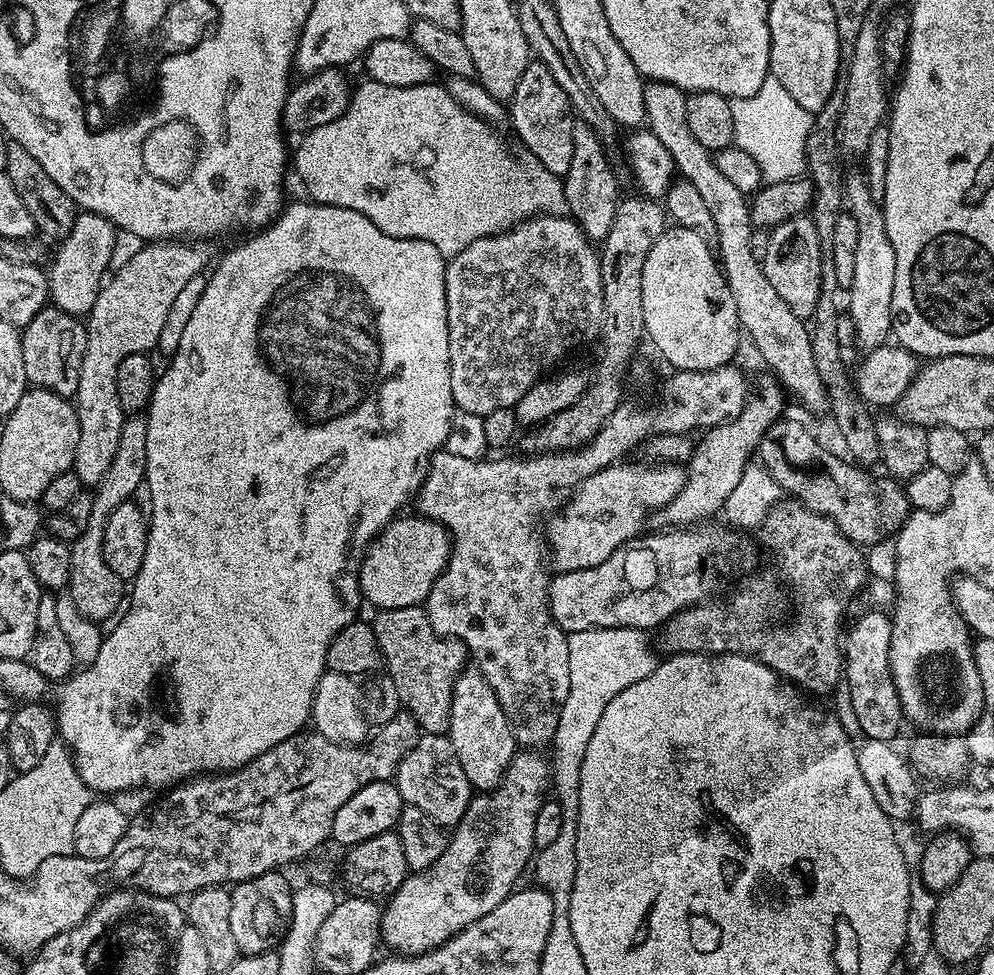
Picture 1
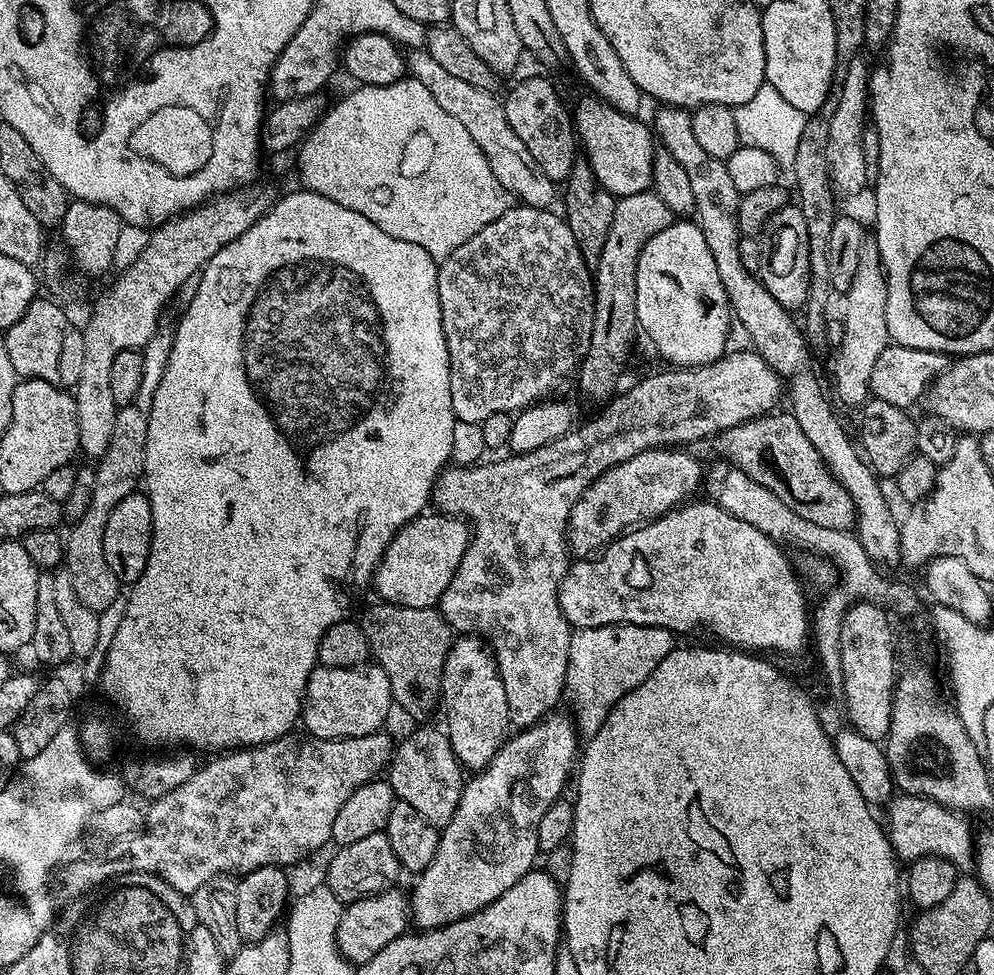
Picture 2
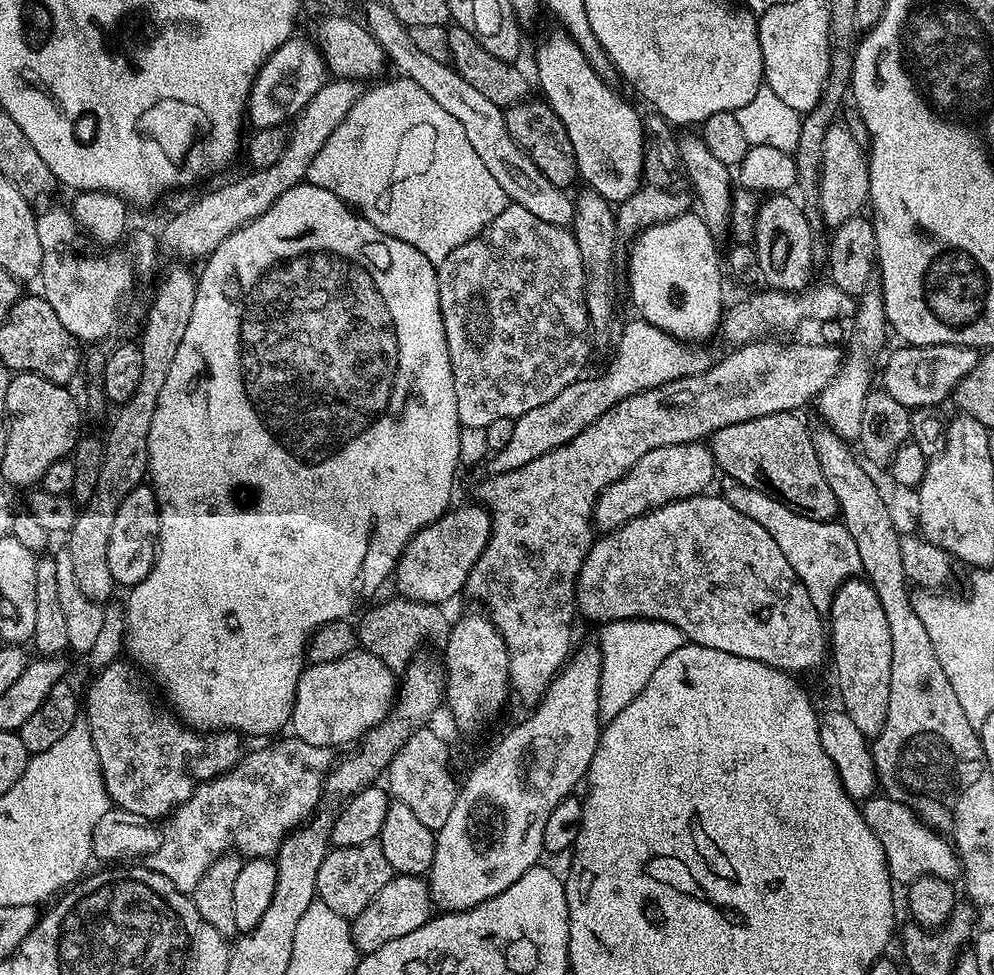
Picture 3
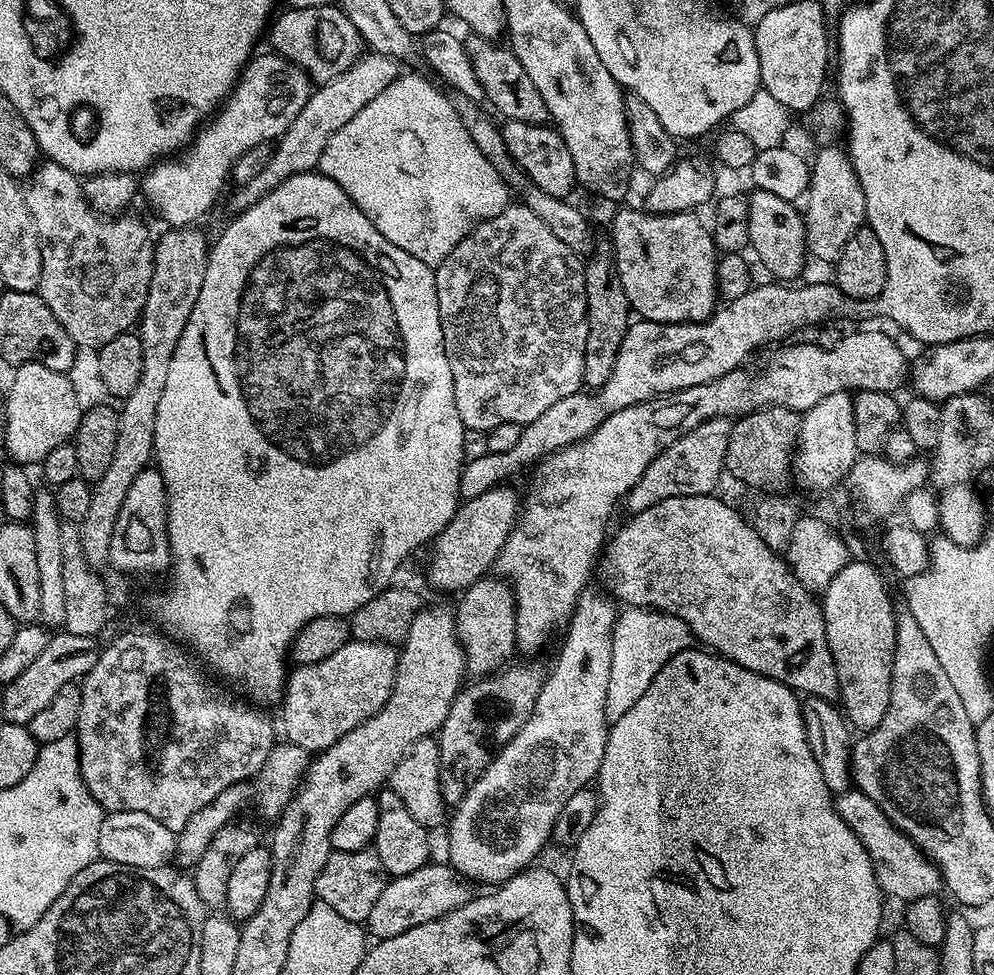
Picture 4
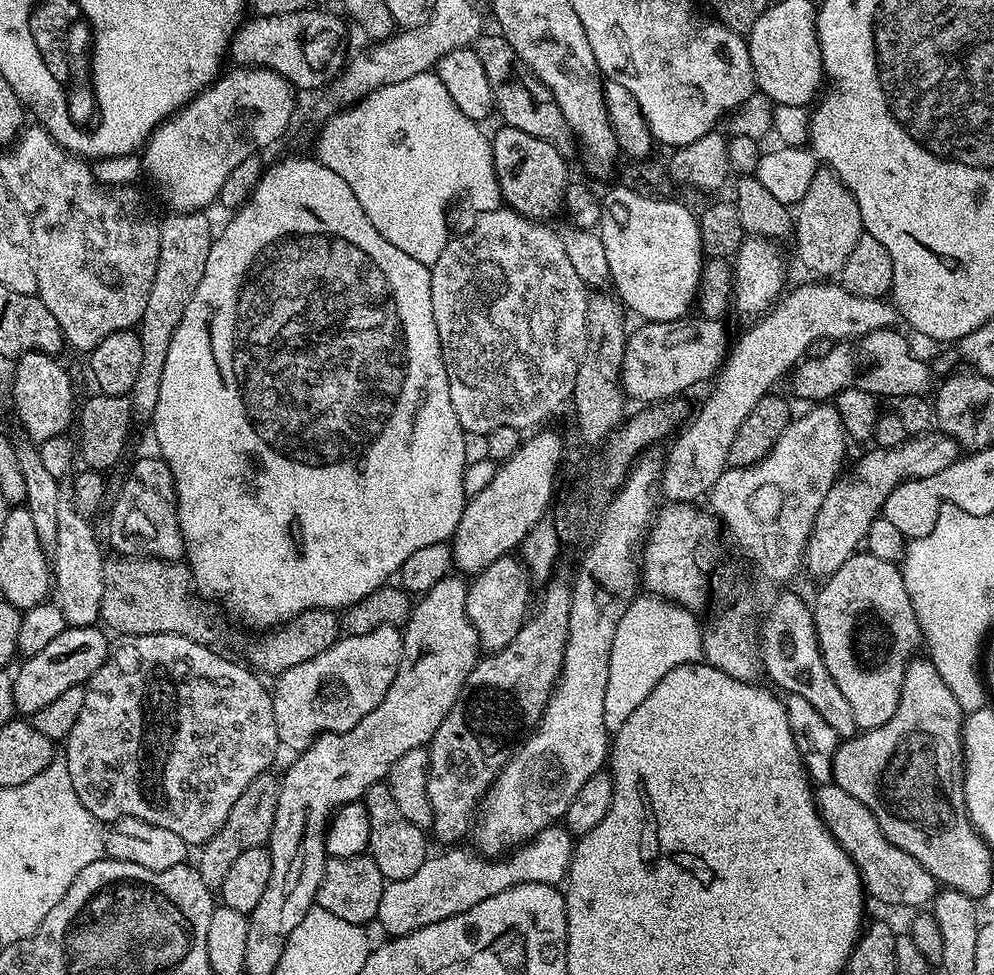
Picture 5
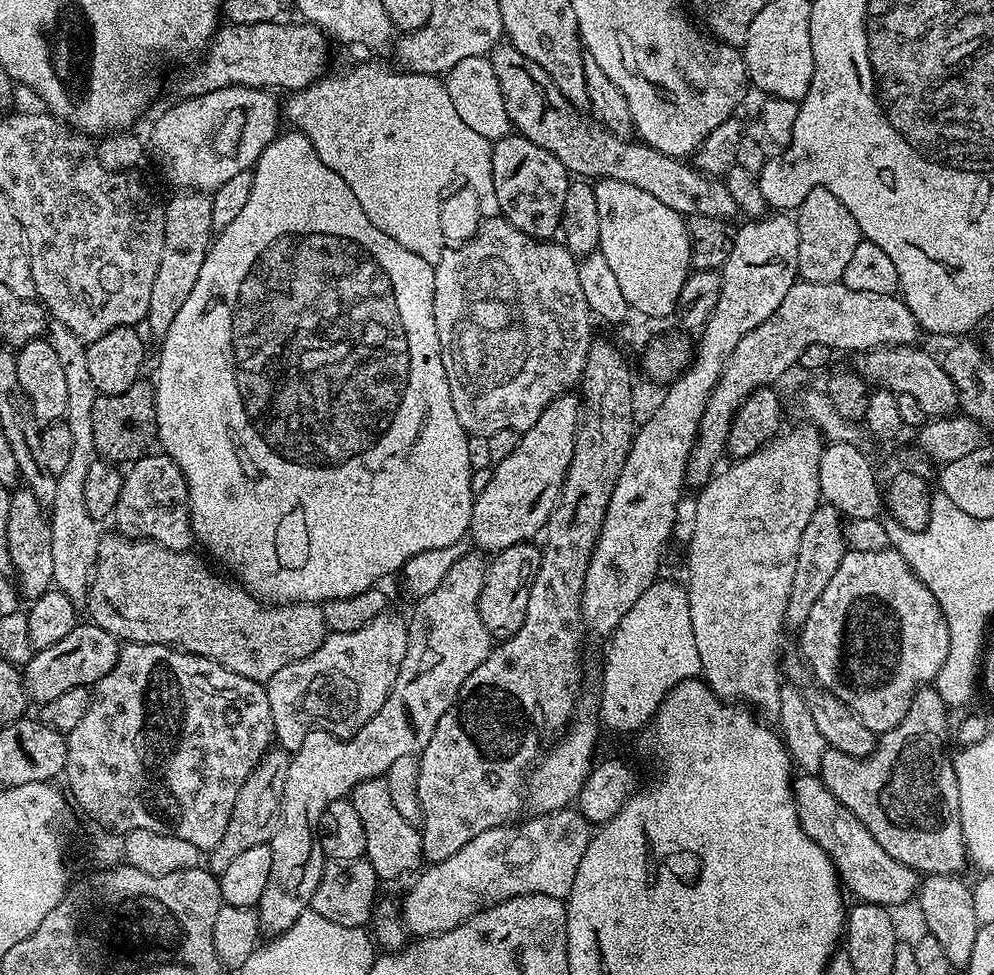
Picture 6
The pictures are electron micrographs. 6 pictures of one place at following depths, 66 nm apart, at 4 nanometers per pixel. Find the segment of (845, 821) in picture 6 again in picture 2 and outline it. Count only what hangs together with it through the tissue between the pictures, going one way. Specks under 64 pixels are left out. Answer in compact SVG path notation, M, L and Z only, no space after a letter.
M895 795L886 805L886 835L901 861L911 862L923 856L941 856L958 870L971 869L974 864L972 828L961 813L947 804L928 800L924 796Z

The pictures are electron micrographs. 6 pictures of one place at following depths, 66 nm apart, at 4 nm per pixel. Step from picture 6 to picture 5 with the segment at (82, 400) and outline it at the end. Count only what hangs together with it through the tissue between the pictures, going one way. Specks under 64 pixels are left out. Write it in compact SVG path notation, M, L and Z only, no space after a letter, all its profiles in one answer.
M61 495L58 502L58 538L52 549L51 579L54 581L54 603L60 607L64 622L70 628L91 628L100 620L102 586L106 555L92 529L93 521L78 514L71 495Z

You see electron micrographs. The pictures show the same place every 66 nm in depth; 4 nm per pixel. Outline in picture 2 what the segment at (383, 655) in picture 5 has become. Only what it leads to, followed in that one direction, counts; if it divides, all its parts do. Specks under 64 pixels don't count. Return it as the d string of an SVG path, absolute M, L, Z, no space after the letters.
M318 666L310 674L308 685L304 691L304 702L302 705L302 724L308 727L307 735L317 740L341 740L342 738L358 738L359 736L369 736L372 732L379 732L385 727L384 719L388 716L388 704L390 708L390 700L387 695L376 696L372 700L372 688L368 684L352 684L352 676L354 676L353 669L350 668L326 668Z

